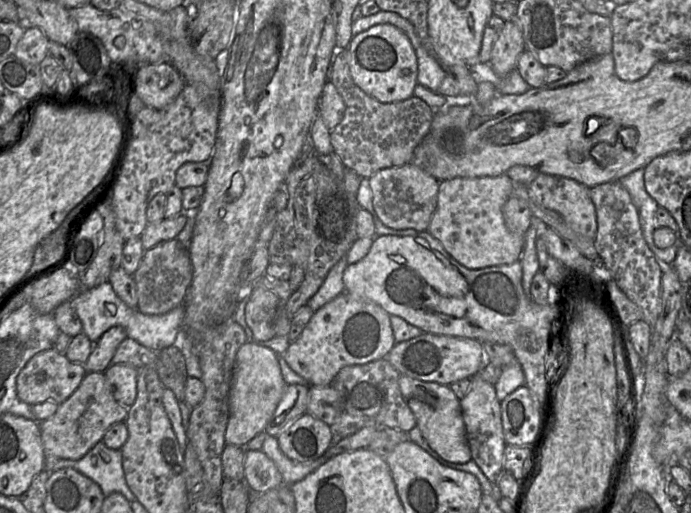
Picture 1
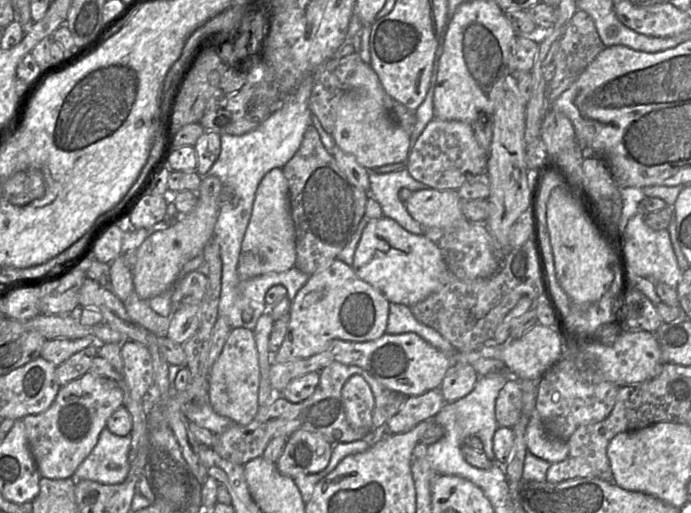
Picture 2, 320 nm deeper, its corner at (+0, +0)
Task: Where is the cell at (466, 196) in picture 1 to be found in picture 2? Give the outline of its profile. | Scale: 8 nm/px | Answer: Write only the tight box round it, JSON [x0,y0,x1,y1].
[404,189,465,228]

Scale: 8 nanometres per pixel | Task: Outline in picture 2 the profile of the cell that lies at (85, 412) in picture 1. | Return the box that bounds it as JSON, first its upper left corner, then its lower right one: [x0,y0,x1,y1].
[21,372,124,478]

